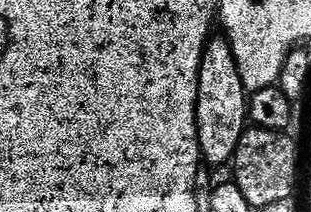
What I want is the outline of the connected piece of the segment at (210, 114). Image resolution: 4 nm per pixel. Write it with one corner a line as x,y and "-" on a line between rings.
220,28
208,40
204,69
204,151
209,167
224,166
236,156
242,136
249,125
250,96
236,63
237,51
232,49
228,31

